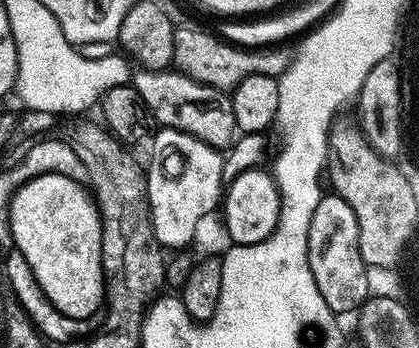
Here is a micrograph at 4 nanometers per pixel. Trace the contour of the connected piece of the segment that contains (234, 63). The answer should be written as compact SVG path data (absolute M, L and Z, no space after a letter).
M176 26L174 32L174 66L179 73L190 76L207 86L231 92L246 76L261 74L279 79L290 63L290 54L280 50L284 48L245 48L235 45L223 37L211 34L208 30L199 30L196 26Z

